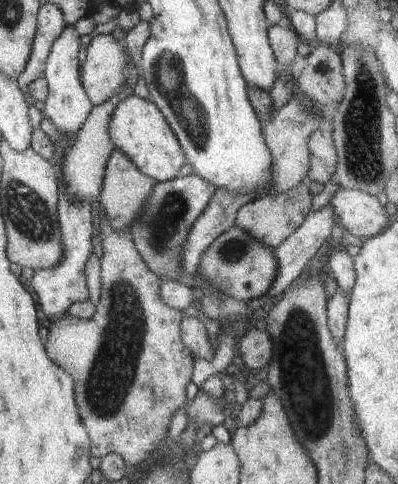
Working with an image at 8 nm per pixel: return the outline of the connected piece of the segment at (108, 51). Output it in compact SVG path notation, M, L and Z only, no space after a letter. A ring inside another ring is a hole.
M112 35L96 36L88 46L88 56L82 64L80 81L92 106L102 106L118 96L121 87L127 84L127 56L124 49L123 42L118 42Z

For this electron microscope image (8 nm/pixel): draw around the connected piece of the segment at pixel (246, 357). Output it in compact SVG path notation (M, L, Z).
M248 329L246 334L237 340L238 365L248 370L267 370L271 362L270 336L260 329Z

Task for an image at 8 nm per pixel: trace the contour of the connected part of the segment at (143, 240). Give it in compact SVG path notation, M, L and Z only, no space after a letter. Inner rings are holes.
M195 173L191 176L156 183L147 197L143 211L129 228L131 240L144 265L161 280L182 281L182 252L188 239L188 230L210 203L216 188Z

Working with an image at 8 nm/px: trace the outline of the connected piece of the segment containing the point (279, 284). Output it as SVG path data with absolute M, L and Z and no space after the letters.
M331 205L316 212L311 211L304 223L273 250L278 260L278 273L269 294L285 292L304 272L324 242L331 241L334 215Z

